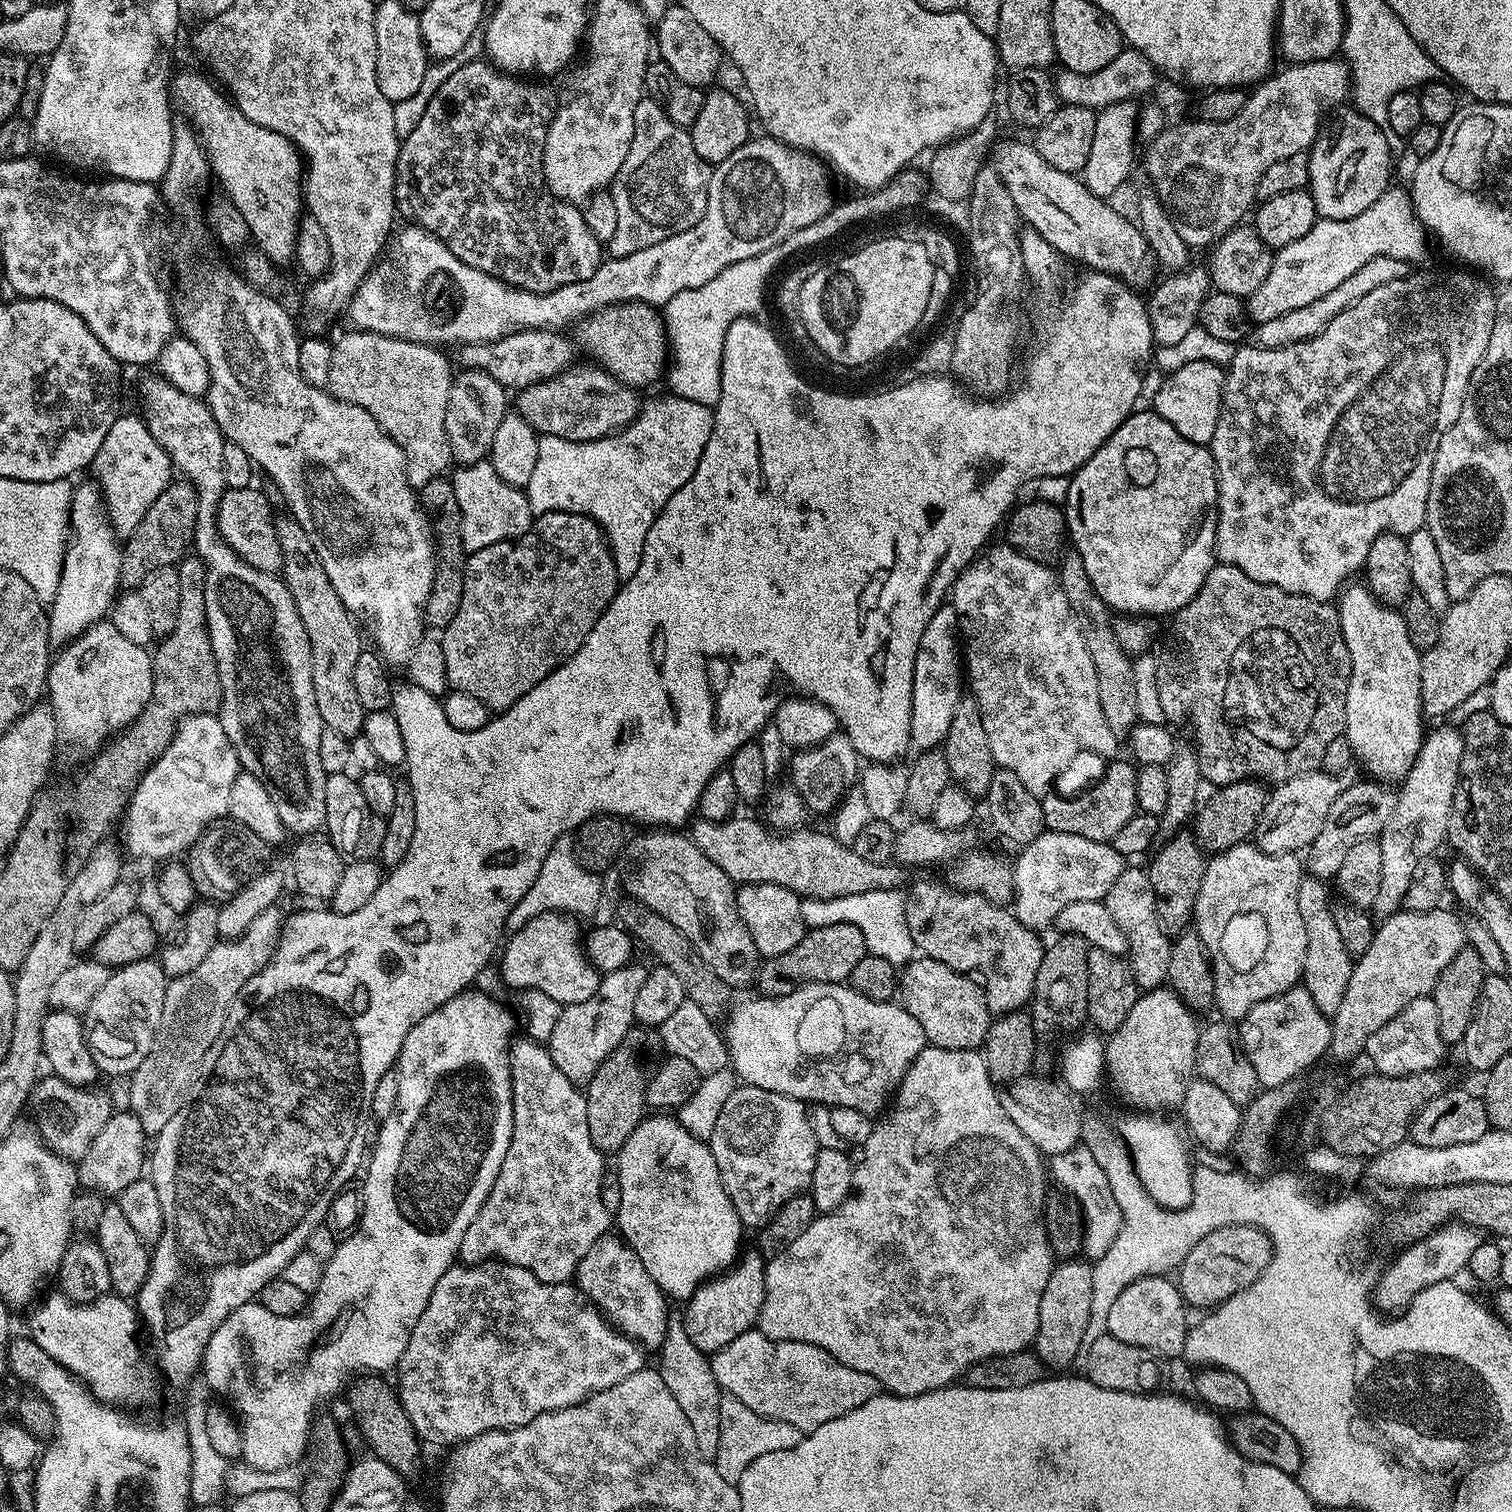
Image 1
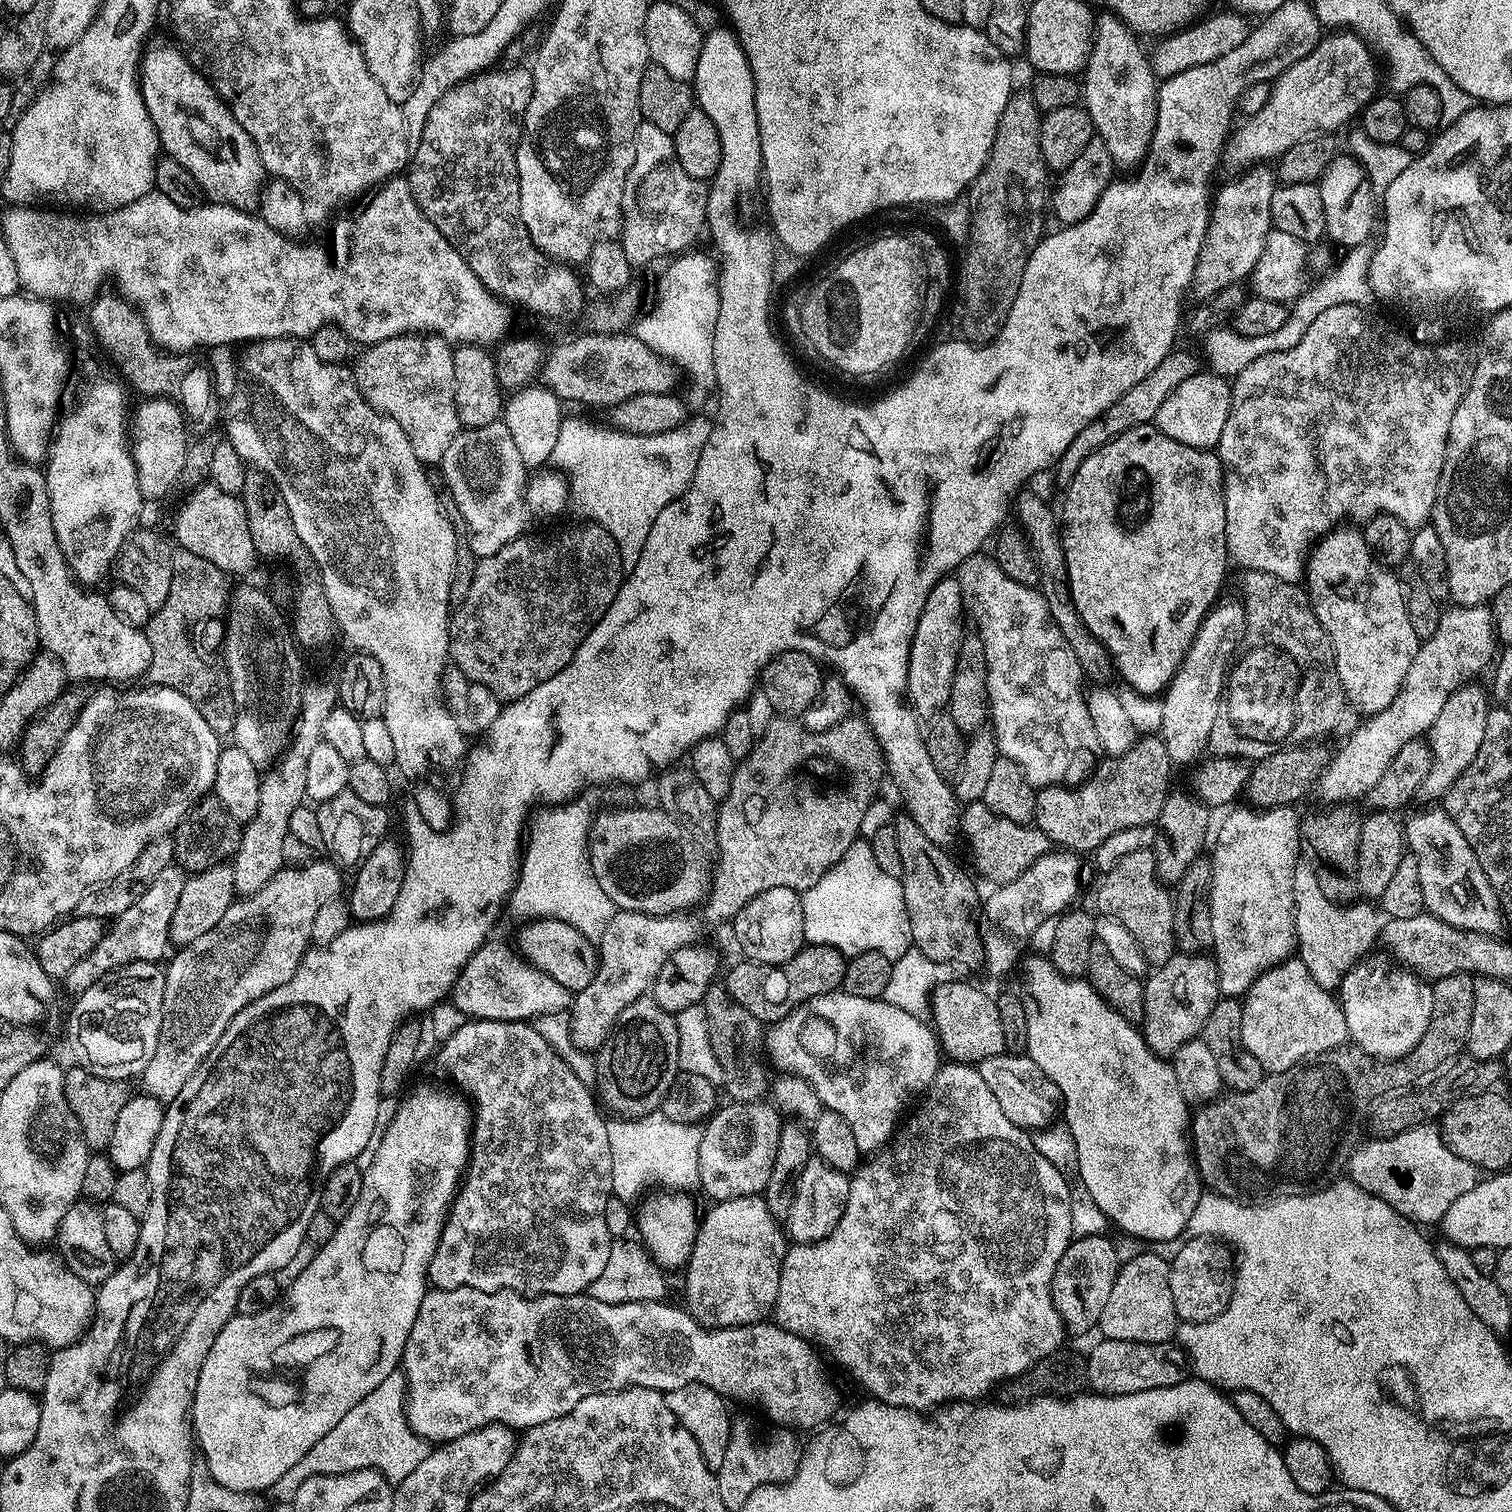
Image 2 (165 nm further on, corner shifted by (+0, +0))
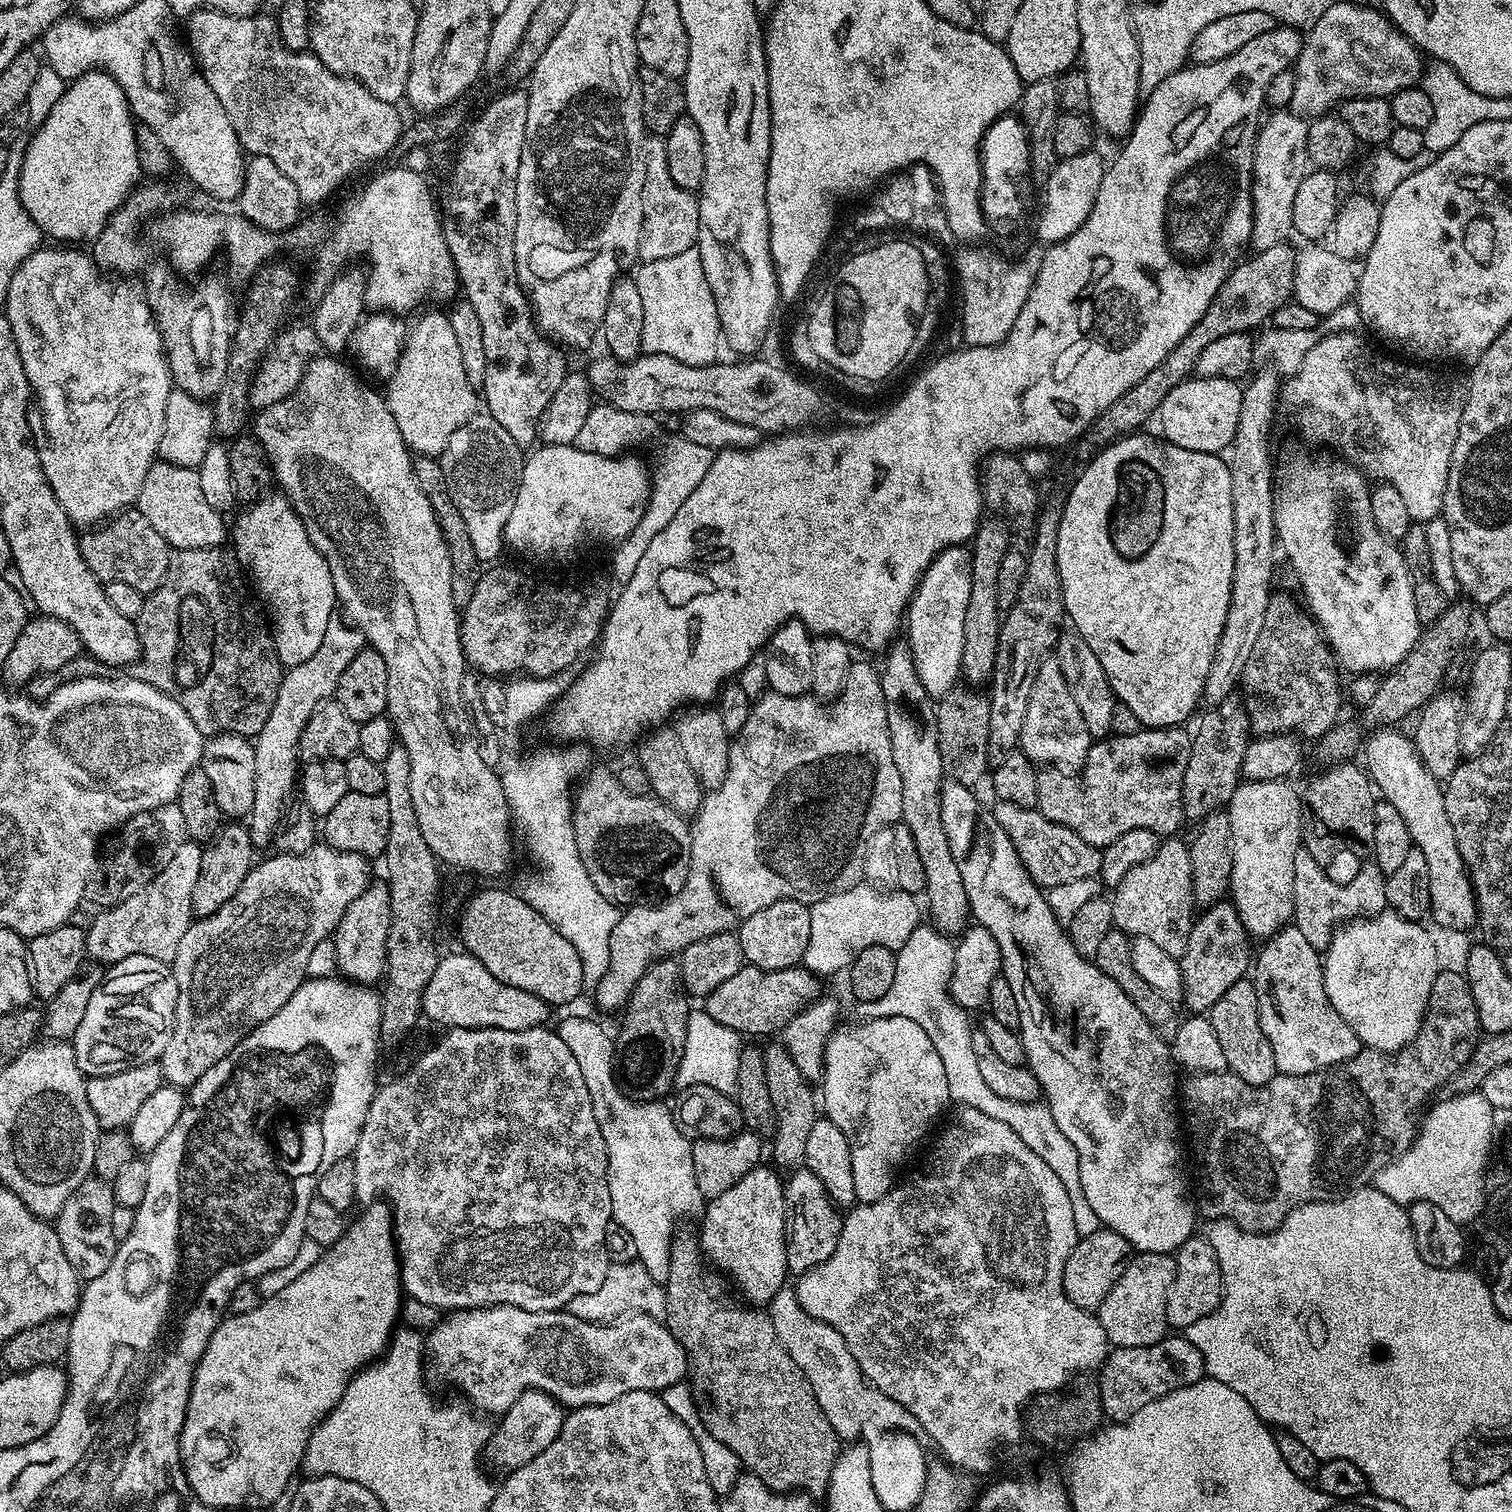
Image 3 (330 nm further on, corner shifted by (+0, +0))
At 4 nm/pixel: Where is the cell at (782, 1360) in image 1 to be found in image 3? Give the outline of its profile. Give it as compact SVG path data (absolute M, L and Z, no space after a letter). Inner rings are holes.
M490 1304L486 1308L458 1308L449 1311L445 1316L448 1316L445 1320L444 1317L437 1319L436 1323L432 1325L422 1344L423 1351L426 1353L427 1375L429 1377L437 1376L438 1379L445 1380L446 1383L453 1384L456 1388L461 1388L465 1396L463 1399L480 1414L488 1414L484 1412L497 1412L497 1414L508 1412L512 1403L523 1392L543 1392L544 1395L551 1396L557 1404L567 1406L569 1409L585 1408L587 1404L605 1404L622 1394L630 1394L631 1392L655 1392L660 1394L663 1393L664 1389L681 1383L690 1372L688 1351L680 1345L679 1338L669 1330L667 1323L653 1315L629 1314L615 1322L592 1324L588 1320L572 1315L567 1310L531 1312L530 1310L506 1306L505 1304Z

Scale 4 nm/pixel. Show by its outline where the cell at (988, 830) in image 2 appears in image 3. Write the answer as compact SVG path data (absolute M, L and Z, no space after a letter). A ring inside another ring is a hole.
M1005 800L993 803L991 819L1010 838L1022 866L1028 871L1028 877L1047 890L1054 886L1062 886L1066 882L1078 882L1082 878L1096 878L1102 866L1101 849L1090 846L1090 842L1078 838L1072 830L1058 826L1058 822L1050 822L1040 813L1039 808L1022 808Z

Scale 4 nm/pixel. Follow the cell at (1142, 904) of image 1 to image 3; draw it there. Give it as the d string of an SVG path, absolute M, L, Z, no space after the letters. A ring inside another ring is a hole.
M1180 838L1165 839L1154 858L1146 858L1146 862L1134 866L1126 873L1111 893L1110 899L1112 922L1119 931L1127 932L1129 937L1150 938L1150 942L1166 950L1166 954L1177 958L1183 956L1194 923L1188 844L1180 841Z

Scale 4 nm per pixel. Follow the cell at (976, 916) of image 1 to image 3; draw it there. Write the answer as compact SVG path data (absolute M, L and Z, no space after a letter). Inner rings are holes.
M893 643L891 647L887 649L886 655L883 657L883 659L884 658L884 668L882 667L882 671L880 672L880 685L882 686L884 705L886 706L886 718L888 719L888 729L890 730L890 750L894 750L894 762L898 766L898 774L902 774L902 814L900 815L900 820L902 821L903 827L909 828L914 834L914 846L918 846L918 858L922 858L922 870L926 870L926 882L924 883L924 891L922 896L923 899L928 899L928 910L926 906L926 912L927 915L928 912L930 915L932 915L932 920L930 920L931 927L935 928L937 932L941 932L943 934L952 934L950 932L956 932L956 934L960 934L965 931L966 925L969 923L970 913L968 911L968 899L966 898L966 886L962 886L962 874L958 874L958 866L950 854L950 846L946 842L946 834L942 828L942 818L940 817L940 786L946 779L946 773L944 770L944 763L942 762L940 747L938 746L936 725L929 716L930 704L929 708L927 704L927 702L929 703L929 695L927 690L922 686L922 682L918 678L918 670L916 669L916 663L912 657L912 650L908 647L907 643Z

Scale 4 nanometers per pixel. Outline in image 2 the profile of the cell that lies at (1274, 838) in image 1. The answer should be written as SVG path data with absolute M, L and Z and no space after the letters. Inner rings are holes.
M1452 606L1441 611L1438 630L1430 634L1430 638L1421 643L1420 649L1414 654L1414 662L1410 662L1410 670L1406 670L1406 678L1402 682L1399 694L1386 706L1386 710L1371 713L1367 718L1361 719L1357 728L1352 734L1347 736L1339 746L1340 749L1334 752L1329 759L1327 768L1324 769L1318 781L1318 792L1320 796L1332 806L1339 805L1341 802L1356 802L1359 798L1367 797L1368 791L1386 774L1386 766L1394 762L1394 754L1406 746L1406 742L1421 739L1434 726L1434 718L1438 718L1442 706L1446 706L1446 698L1460 689L1465 682L1472 682L1476 675L1484 667L1493 663L1497 655L1498 637L1496 635L1496 622L1492 618L1492 609L1488 606L1479 608L1461 608Z

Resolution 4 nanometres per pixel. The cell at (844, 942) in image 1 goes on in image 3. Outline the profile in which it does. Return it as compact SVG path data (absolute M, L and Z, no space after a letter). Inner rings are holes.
M742 966L738 974L726 978L718 990L714 990L703 1001L702 1008L714 1018L714 1022L722 1022L722 1026L730 1026L730 1030L752 1036L768 1036L771 1032L779 1033L807 1004L821 995L821 977L807 970L804 966L783 968L782 970L766 970Z

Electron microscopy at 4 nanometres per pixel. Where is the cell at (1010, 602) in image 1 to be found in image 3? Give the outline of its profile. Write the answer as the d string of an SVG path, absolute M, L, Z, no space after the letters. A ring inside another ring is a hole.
M1055 658L1041 659L1040 669L1032 679L1030 706L1026 706L1026 716L1022 722L1019 751L1032 759L1037 766L1051 766L1061 770L1079 770L1088 760L1094 737L1086 730L1082 710L1074 702L1074 694L1060 669L1060 661Z

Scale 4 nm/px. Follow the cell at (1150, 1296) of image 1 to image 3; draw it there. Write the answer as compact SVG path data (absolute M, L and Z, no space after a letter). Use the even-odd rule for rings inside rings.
M1142 1252L1133 1255L1122 1278L1114 1282L1114 1290L1106 1294L1098 1309L1098 1319L1109 1345L1117 1348L1150 1346L1169 1335L1166 1302L1175 1273L1175 1255L1166 1252Z

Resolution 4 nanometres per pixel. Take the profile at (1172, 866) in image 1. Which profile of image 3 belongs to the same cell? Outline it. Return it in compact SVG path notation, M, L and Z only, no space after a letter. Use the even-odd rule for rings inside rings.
M1239 695L1227 696L1221 704L1209 707L1192 736L1186 778L1182 778L1182 802L1185 821L1199 822L1211 812L1223 809L1241 781L1244 759L1250 739L1248 712Z

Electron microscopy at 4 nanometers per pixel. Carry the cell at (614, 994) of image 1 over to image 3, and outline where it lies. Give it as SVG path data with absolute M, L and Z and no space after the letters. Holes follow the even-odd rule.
M857 659L848 672L846 686L840 695L831 702L821 702L811 695L787 696L771 690L765 691L753 703L750 718L746 718L746 726L738 735L730 740L730 764L726 770L726 778L722 778L722 786L711 789L700 802L700 809L694 813L690 824L692 845L690 854L690 870L686 878L686 886L682 890L669 895L661 904L656 902L640 902L627 912L621 911L620 921L614 926L614 934L610 934L610 954L606 958L608 969L594 986L596 1004L606 1011L623 1009L632 997L634 986L657 960L675 957L684 951L686 946L694 942L702 942L702 938L710 938L719 932L733 931L740 921L750 918L750 914L758 914L758 910L766 910L766 906L774 906L779 900L797 900L809 906L818 903L836 892L846 891L861 883L864 876L864 860L868 856L868 843L878 830L895 825L902 814L902 774L898 774L898 766L894 762L894 750L890 750L890 730L886 718L884 695L880 685L880 672L872 669L866 661Z

